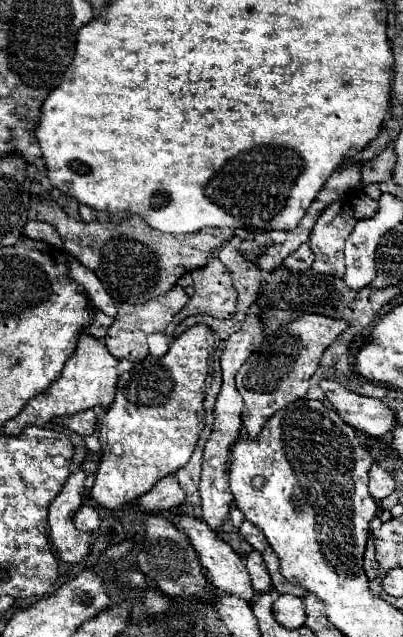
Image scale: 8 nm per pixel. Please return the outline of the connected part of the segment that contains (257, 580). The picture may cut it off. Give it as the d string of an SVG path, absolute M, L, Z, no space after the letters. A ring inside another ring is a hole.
M251 550L245 556L245 566L251 576L251 584L253 584L255 592L271 592L271 578L269 578L267 566L257 550Z

